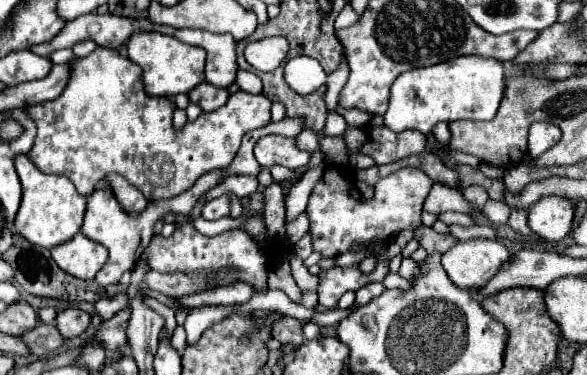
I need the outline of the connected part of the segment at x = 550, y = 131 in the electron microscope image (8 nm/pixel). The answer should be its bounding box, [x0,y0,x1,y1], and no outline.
[528,121,562,159]

